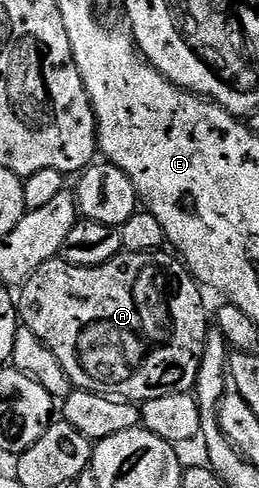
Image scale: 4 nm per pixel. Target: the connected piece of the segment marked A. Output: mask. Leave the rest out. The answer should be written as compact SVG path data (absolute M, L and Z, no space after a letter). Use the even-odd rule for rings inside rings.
M165 250L155 252L126 252L122 251L112 256L106 264L97 264L94 268L80 268L69 264L66 260L54 258L43 266L39 266L27 283L22 284L16 297L19 320L24 327L39 338L59 358L59 366L68 374L74 389L83 392L97 392L100 396L120 398L126 402L144 402L151 398L163 398L163 394L192 393L197 383L197 374L201 365L201 356L205 353L205 338L211 331L211 324L205 321L205 304L201 301L202 289L199 287L189 269L181 263L176 255Z

